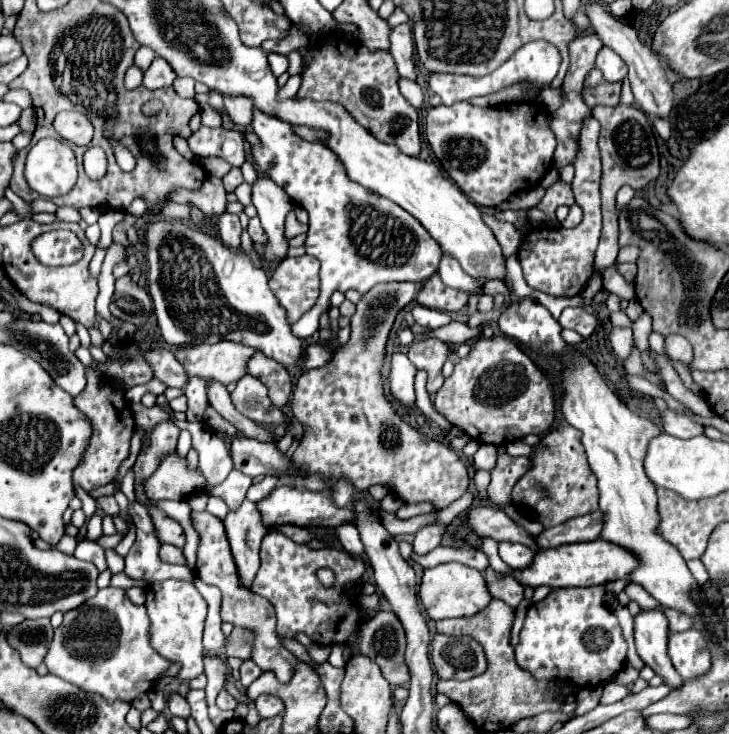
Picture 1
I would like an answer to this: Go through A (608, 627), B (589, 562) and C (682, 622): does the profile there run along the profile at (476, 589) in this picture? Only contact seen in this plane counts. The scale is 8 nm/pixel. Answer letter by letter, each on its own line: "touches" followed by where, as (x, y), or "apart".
A: apart
B: apart
C: apart

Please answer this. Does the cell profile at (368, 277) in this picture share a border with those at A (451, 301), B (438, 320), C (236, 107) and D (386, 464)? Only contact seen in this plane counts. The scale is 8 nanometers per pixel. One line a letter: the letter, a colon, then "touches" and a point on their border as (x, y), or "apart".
A: touches (429, 276)
B: apart
C: touches (252, 117)
D: touches (388, 282)

